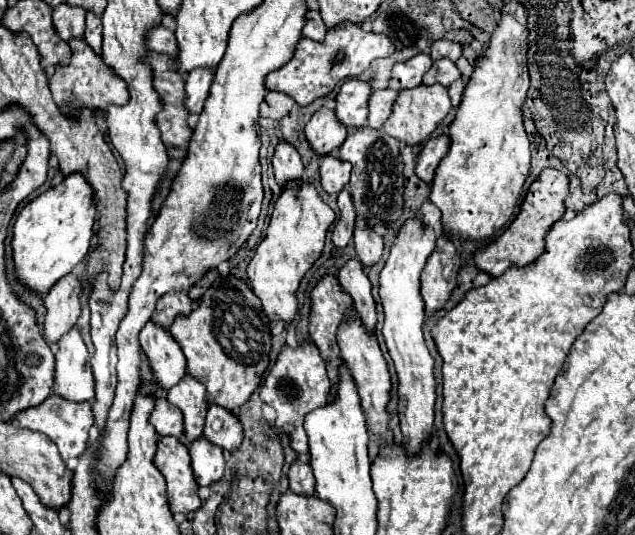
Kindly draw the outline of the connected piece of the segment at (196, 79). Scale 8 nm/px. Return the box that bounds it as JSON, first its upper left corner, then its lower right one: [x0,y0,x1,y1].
[184,68,214,116]

